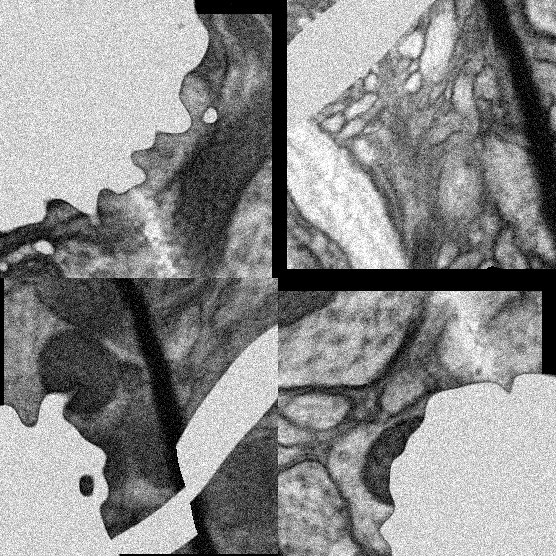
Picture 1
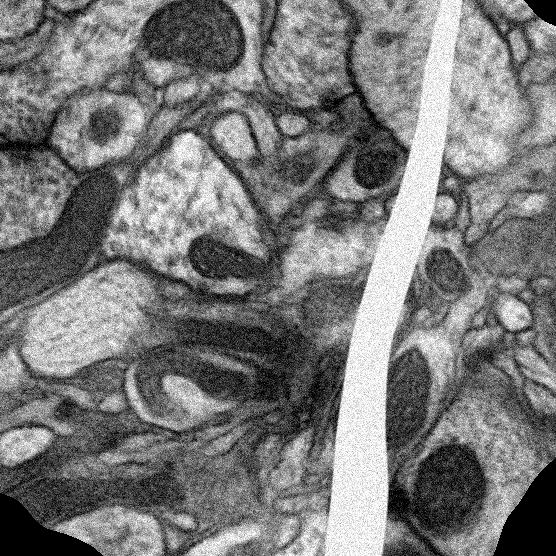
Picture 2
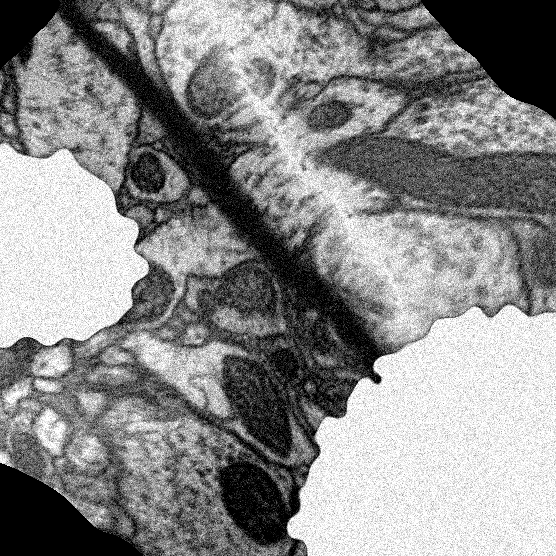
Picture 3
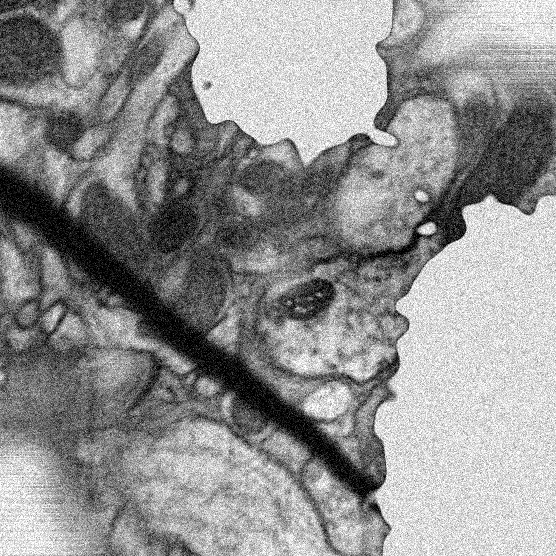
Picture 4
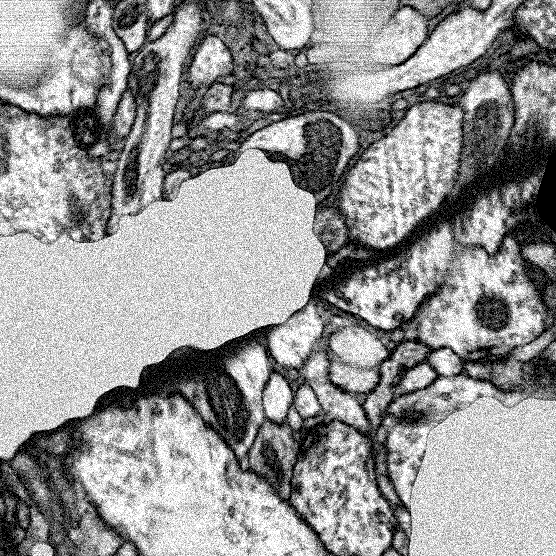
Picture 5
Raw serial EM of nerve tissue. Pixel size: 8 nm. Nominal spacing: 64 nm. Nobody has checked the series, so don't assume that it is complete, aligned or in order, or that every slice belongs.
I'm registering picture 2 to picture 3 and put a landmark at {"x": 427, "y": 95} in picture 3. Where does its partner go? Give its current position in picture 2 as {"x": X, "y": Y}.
{"x": 36, "y": 150}

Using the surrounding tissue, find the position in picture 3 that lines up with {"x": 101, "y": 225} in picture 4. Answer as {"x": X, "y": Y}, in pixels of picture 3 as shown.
{"x": 267, "y": 423}

